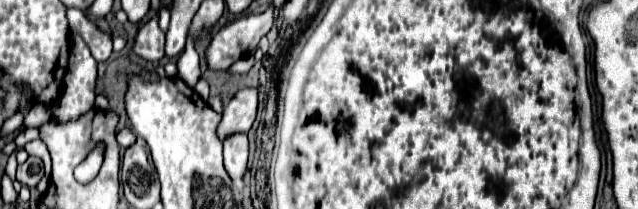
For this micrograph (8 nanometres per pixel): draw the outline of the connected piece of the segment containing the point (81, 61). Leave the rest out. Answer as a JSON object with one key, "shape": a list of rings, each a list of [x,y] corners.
{"shape":[[[71,32],[69,68],[63,79],[61,94],[55,100],[55,108],[51,108],[53,116],[57,120],[71,120],[93,108],[95,80],[97,80],[95,58],[91,56],[91,50],[81,38],[81,34]]]}

